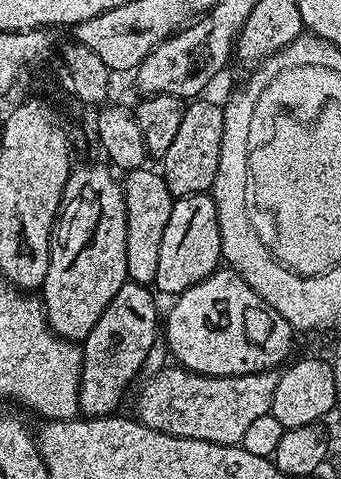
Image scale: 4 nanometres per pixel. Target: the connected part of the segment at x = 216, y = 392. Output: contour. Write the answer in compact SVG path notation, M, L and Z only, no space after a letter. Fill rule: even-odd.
M161 367L155 376L147 377L136 400L135 415L140 423L162 434L236 446L257 418L271 413L274 390L278 386L275 371L245 376L203 376L187 368L171 367Z

